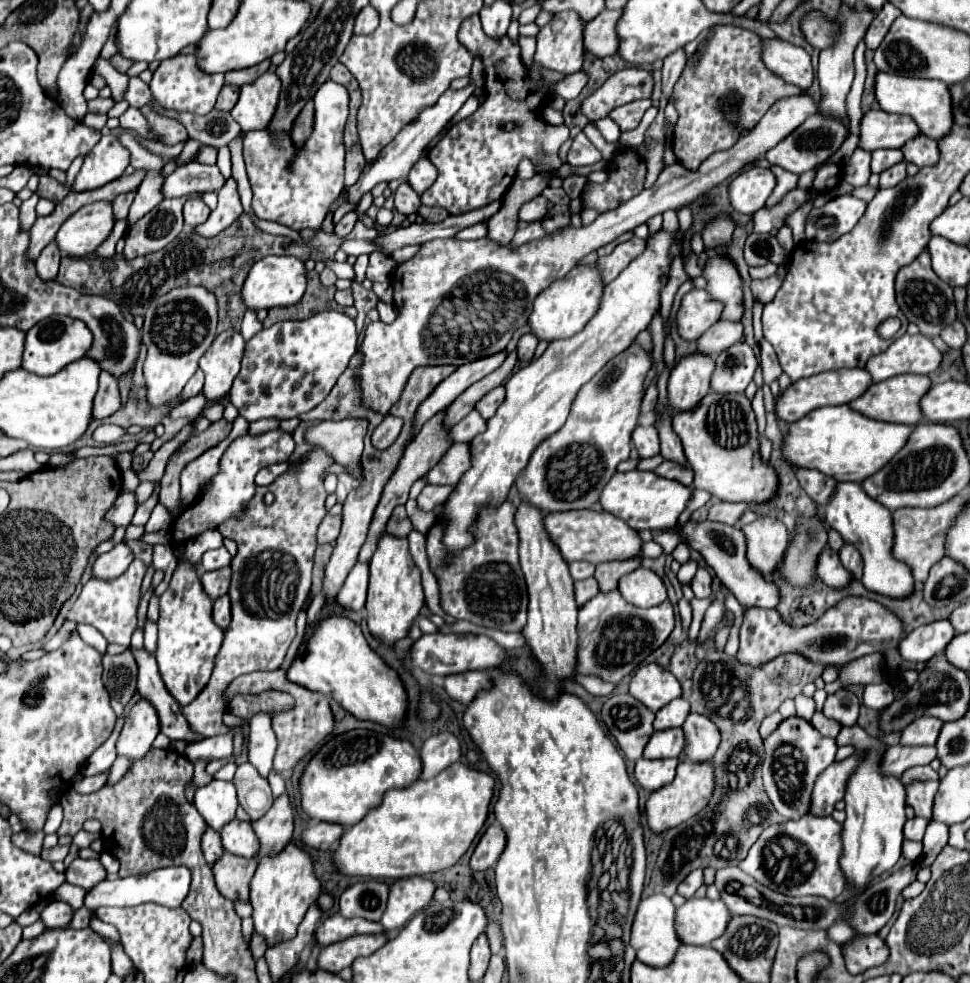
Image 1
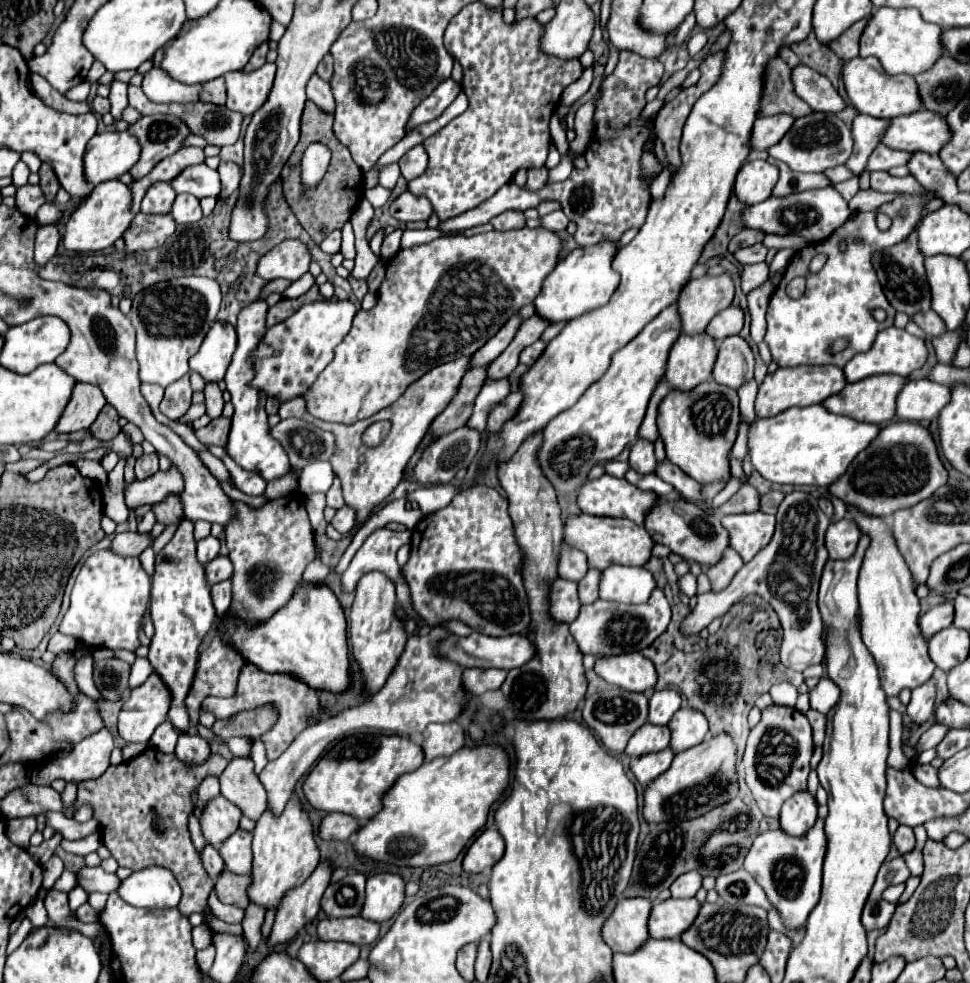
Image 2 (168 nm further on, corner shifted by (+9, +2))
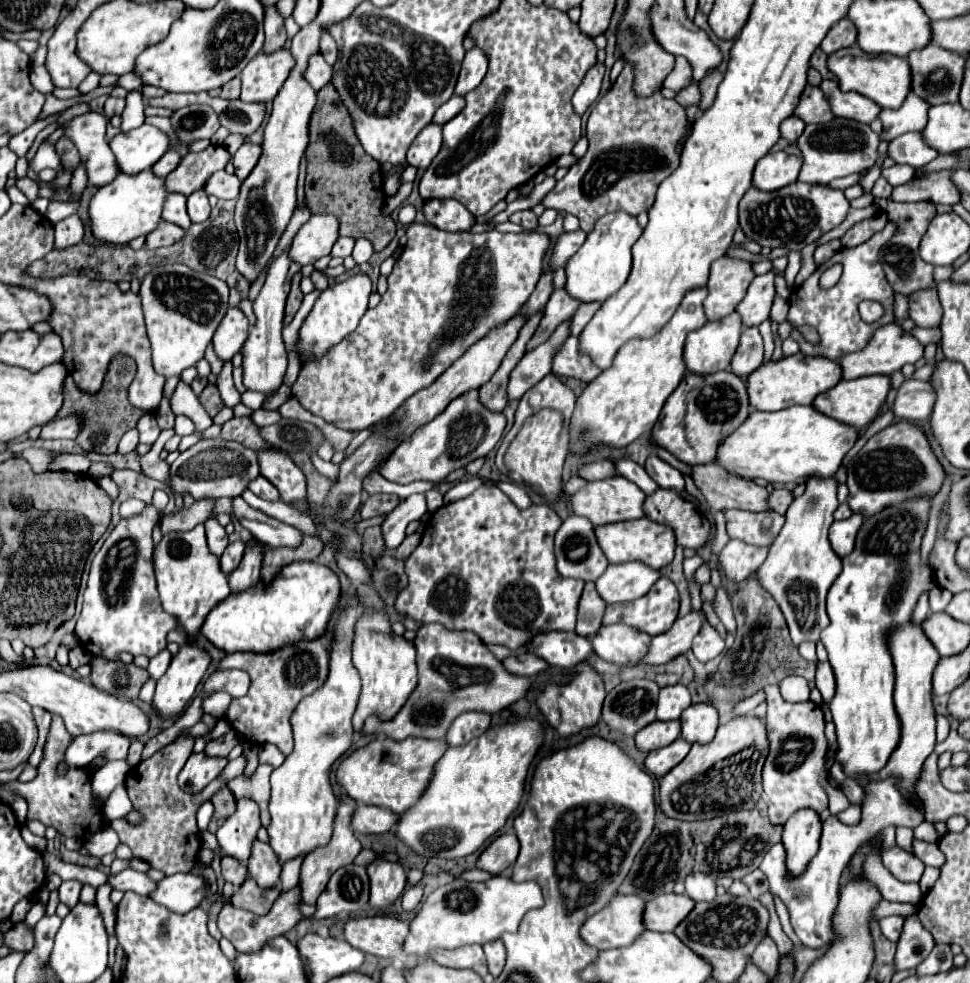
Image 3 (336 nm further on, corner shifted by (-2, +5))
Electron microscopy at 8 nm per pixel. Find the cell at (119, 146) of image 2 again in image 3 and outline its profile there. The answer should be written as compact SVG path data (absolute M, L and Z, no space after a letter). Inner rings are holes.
M143 124L131 132L119 132L109 146L115 152L121 172L139 174L169 150L169 138L159 128Z

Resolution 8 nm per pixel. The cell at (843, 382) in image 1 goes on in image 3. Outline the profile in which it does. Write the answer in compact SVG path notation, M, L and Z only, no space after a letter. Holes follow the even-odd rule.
M797 352L793 356L783 356L779 360L771 360L767 364L761 364L757 370L753 370L747 376L747 394L749 404L755 410L785 410L797 404L809 406L813 402L813 396L827 392L827 388L833 388L841 380L839 376L839 364L821 358L821 356L805 356L803 352Z

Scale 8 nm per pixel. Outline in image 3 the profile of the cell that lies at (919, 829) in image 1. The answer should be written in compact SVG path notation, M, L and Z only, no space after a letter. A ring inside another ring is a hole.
M915 840L915 842L913 842L913 854L915 854L925 866L941 868L941 866L945 864L945 854L939 850L937 844L929 844L929 842Z

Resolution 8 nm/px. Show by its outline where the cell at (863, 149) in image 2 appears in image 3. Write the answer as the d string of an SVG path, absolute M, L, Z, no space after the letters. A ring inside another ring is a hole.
M907 96L907 100L897 110L881 110L879 120L885 126L885 132L881 134L881 140L893 140L895 136L901 136L905 132L921 132L927 124L927 112L929 104L915 96Z

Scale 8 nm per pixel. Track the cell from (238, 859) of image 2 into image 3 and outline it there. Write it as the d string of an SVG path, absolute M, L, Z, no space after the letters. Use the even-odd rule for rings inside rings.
M255 842L251 860L249 860L249 876L261 886L261 888L275 888L279 886L279 874L281 874L281 862L279 856L275 856L273 848L265 842Z

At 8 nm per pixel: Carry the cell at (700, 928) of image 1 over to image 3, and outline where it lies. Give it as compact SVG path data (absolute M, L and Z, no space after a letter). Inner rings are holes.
M661 894L655 896L653 900L645 902L643 910L643 924L647 930L655 932L673 932L675 924L679 924L695 906L695 902L683 894Z

